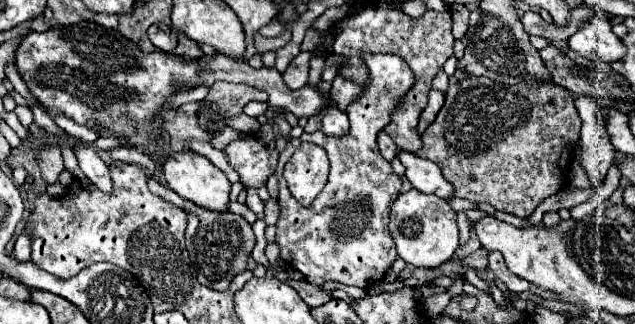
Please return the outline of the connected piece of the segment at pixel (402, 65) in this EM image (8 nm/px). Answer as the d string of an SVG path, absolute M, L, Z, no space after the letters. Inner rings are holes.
M365 54L365 66L371 74L371 84L361 92L359 100L352 102L347 108L350 130L347 136L325 136L321 130L313 134L303 134L301 138L291 138L287 148L279 156L279 164L275 176L279 180L279 206L281 216L277 222L277 246L279 258L299 270L309 282L325 284L339 282L347 286L367 288L371 282L383 280L385 272L397 258L395 242L389 236L389 212L395 198L401 194L401 178L393 172L391 164L381 156L377 148L377 134L389 124L391 110L397 102L407 94L415 76L407 62L395 54ZM303 142L315 142L323 146L331 160L331 172L325 188L313 201L311 206L299 204L283 178L283 166L289 162L293 152ZM365 202L361 212L365 214L363 228L355 230L353 226L363 214L351 214L351 204L359 206ZM353 232L357 236L351 236Z

